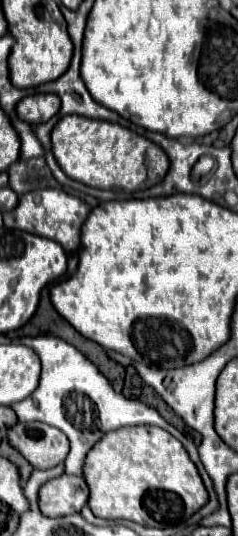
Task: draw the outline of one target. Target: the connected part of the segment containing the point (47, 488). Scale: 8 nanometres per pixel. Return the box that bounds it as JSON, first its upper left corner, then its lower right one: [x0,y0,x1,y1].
[39,474,89,518]

